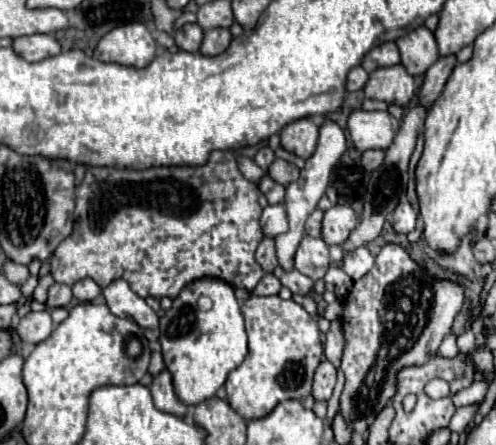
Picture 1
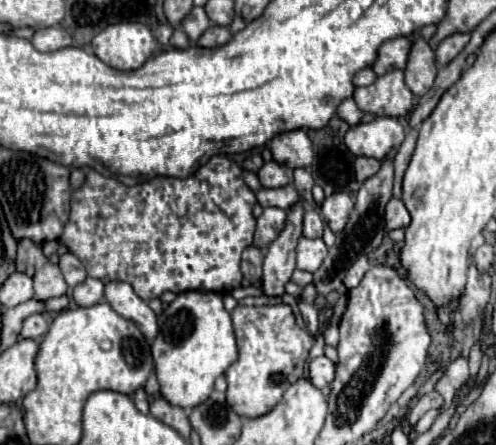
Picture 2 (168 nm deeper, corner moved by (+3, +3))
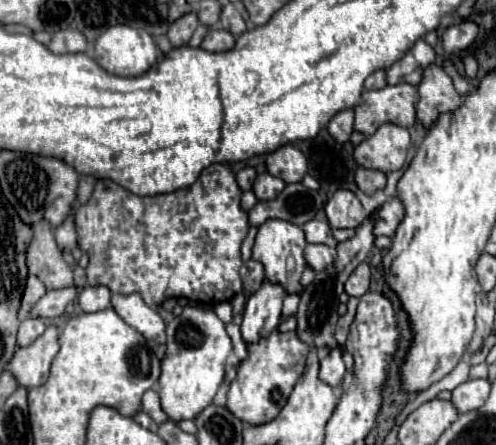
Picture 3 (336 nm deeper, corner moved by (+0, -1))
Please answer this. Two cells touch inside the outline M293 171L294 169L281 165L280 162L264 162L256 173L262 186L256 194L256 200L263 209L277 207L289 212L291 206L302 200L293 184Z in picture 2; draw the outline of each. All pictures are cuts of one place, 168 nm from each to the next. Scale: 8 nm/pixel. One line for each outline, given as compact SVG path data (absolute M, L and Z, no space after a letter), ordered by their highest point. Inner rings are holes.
M271 160L269 163L264 162L256 174L262 188L275 189L293 184L293 171L294 169L290 169L288 165L281 165L280 162Z
M294 184L286 185L275 189L262 188L256 194L256 200L263 209L267 207L277 207L289 212L291 206L295 205L302 197L294 187Z

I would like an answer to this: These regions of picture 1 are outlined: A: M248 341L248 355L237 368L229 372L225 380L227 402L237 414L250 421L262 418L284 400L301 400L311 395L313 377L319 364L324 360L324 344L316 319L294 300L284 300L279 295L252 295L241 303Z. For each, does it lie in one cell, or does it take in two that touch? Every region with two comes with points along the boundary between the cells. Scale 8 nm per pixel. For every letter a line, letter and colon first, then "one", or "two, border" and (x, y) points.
A: one

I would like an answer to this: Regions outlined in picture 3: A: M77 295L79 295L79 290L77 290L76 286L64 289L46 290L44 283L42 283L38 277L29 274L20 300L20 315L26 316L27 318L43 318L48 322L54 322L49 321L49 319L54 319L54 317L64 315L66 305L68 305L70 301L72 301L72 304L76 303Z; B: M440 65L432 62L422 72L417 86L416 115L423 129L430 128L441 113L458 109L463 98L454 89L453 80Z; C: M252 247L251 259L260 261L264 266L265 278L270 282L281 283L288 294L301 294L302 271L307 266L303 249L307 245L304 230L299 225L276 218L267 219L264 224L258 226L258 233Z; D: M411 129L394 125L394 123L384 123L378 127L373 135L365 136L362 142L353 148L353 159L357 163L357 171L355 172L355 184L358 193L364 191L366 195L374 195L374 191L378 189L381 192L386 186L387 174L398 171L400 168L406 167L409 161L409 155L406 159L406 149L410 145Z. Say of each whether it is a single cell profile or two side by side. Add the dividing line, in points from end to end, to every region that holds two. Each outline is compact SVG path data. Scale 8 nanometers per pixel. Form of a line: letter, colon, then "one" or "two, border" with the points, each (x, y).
A: two, border (47, 290), (26, 312), (26, 315)
B: one
C: one
D: two, border (357, 166), (375, 168), (386, 174)

